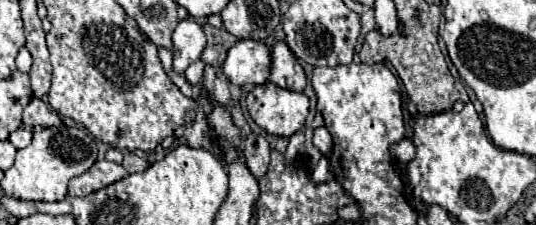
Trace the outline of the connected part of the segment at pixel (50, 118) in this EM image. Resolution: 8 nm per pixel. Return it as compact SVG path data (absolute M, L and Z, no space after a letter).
M33 98L23 110L23 124L31 126L31 128L61 126L61 118L51 108L47 108L47 104L43 100Z

